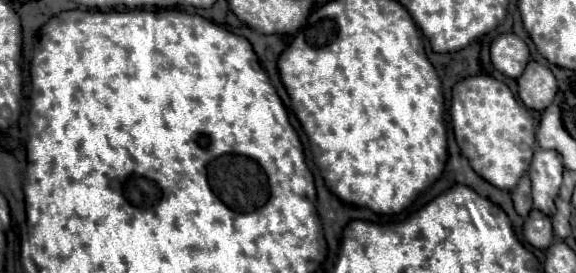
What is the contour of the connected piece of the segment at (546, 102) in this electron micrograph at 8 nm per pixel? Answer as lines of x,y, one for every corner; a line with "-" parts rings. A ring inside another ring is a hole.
530,61
518,77
518,95
528,109
544,111
552,105
558,85
552,71
536,61

